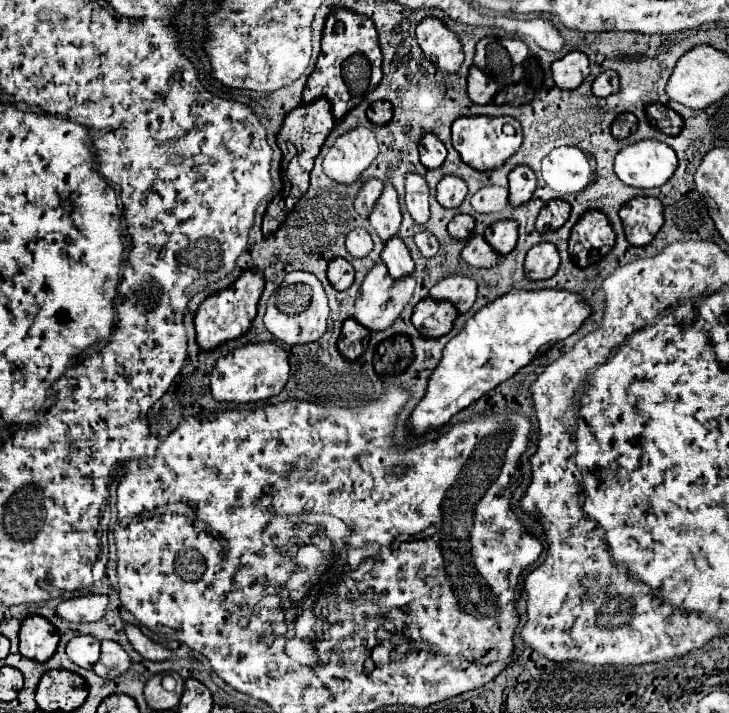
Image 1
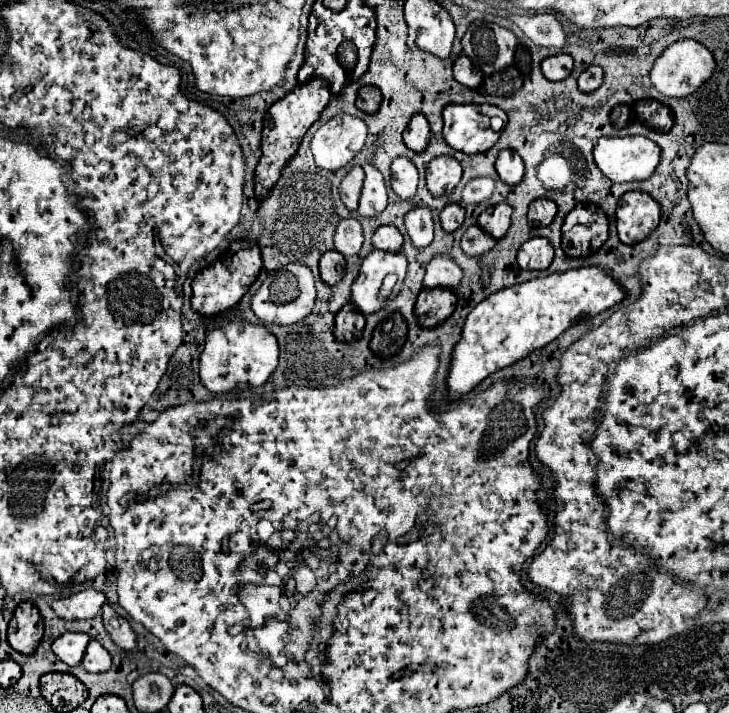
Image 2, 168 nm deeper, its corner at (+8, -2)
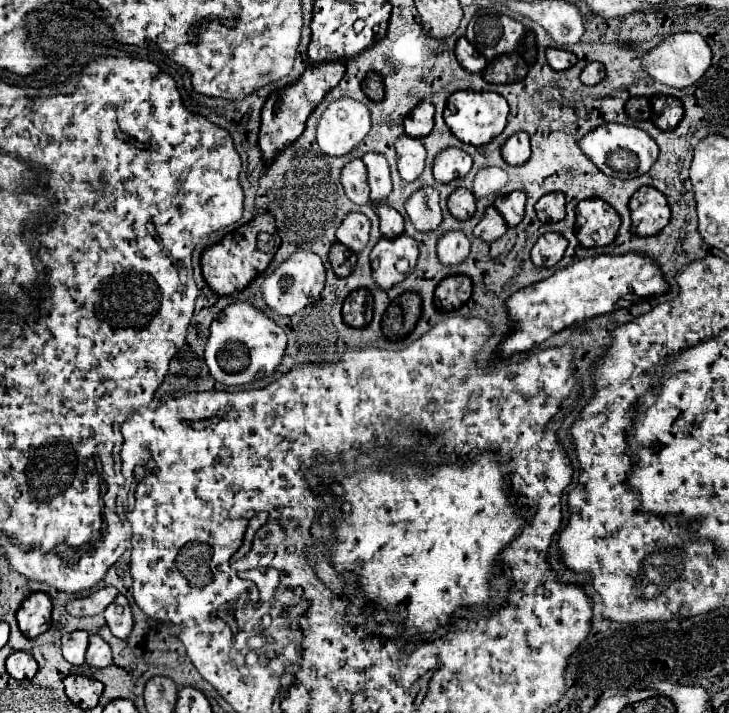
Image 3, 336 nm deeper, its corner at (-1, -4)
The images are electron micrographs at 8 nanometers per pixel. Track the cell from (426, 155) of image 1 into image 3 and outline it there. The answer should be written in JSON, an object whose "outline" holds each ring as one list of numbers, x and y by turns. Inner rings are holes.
{"outline":[[421,102,413,108,413,112,409,112,409,116,403,120,405,126,405,134,415,136,415,138,423,138,433,130,433,104,429,102]]}

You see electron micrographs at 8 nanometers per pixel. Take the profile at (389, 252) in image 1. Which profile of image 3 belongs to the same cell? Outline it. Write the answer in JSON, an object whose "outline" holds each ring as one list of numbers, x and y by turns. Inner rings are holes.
{"outline":[[385,202,383,204,371,204,371,206,381,220,381,234,385,238,403,234,403,216,395,208,389,208]]}

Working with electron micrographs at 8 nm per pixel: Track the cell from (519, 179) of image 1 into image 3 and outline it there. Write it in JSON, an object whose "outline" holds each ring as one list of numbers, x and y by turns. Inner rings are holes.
{"outline":[[517,132,513,136,509,136,505,140,505,144,501,146,501,154,503,160,511,166,519,166,525,164,531,156,531,146,529,146,529,134,527,132]]}

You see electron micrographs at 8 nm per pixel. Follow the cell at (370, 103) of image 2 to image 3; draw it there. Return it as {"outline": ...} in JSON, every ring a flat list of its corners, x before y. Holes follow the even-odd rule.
{"outline":[[369,74,369,76,365,76,365,80,363,80,363,92,365,92,371,100,375,100,375,102,383,100,383,80,381,80,381,76,379,76,379,74]]}

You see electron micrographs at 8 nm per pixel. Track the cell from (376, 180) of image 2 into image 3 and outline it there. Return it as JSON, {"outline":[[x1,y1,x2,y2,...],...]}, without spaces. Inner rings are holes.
{"outline":[[367,152,361,158,367,166,367,182,371,188,371,202,381,202,391,194,391,176,389,176,389,164,385,156,377,152]]}

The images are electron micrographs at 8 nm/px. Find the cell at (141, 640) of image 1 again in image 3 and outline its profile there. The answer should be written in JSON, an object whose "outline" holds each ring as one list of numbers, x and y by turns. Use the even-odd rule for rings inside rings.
{"outline":[[119,594,113,604,109,604,109,608,103,612,105,620,107,620,107,626,111,630,113,636,117,638,127,638,133,630,133,620,131,620,131,608,129,608,129,600]]}

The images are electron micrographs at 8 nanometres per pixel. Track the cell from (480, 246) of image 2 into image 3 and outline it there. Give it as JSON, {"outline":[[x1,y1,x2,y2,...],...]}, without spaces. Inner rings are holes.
{"outline":[[489,206,485,216,481,218,481,222,475,226,475,236,483,238,485,242,493,242,493,240,501,238,505,234,505,230,507,230,507,226,505,226,503,216,497,212,495,206]]}

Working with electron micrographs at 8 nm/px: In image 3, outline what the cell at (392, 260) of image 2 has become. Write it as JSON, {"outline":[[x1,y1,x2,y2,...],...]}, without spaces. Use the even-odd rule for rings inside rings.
{"outline":[[407,234,395,238,381,238,371,250,373,278,383,290,389,290,405,278,405,274,395,270,395,262,399,258,409,258,411,268,417,262,417,242]]}

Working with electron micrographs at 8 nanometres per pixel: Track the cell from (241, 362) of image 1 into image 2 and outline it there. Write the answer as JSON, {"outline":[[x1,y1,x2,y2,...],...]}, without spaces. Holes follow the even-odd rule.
{"outline":[[230,322,224,330,210,332,200,356,200,380,214,392,232,392,242,386,264,386,278,366,278,342,264,326]]}

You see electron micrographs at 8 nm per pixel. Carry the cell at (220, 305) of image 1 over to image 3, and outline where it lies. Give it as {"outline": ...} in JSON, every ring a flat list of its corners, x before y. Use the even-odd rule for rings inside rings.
{"outline":[[261,212,257,214,251,222,239,226,237,230,229,232,221,242,207,246,201,254,201,268,203,268,203,276,205,282,211,286,211,290,215,290,217,294,231,294,235,290,243,290,261,270,267,268,267,264,271,262,271,258,275,256,275,248,269,252,263,252,257,248,257,236,261,232,267,232,275,238,275,248,279,246,279,238,277,238,277,230,275,230,275,220,273,216,269,216,269,212]]}

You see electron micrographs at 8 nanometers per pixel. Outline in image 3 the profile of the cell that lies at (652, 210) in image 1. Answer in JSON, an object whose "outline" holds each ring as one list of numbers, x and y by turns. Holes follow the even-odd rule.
{"outline":[[643,186,633,196,639,200,639,208,631,210,635,234,653,236,663,226,667,226,667,222,671,218,671,210,667,206,665,196,657,188]]}

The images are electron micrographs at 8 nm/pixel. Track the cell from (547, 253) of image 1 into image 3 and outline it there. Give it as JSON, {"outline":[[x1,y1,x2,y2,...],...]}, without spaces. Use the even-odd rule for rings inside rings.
{"outline":[[555,232,543,234,531,250,533,264,535,266,555,266,563,258,565,248,567,248,567,240,561,234,555,234]]}

